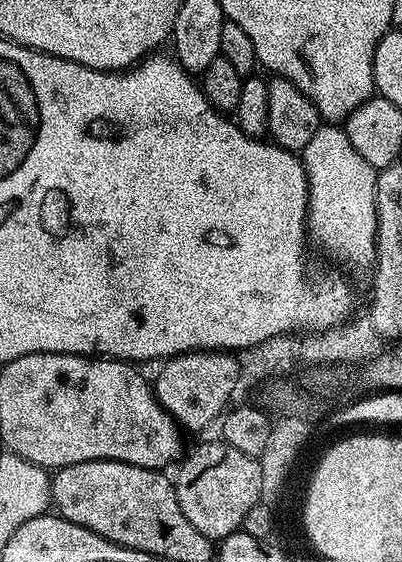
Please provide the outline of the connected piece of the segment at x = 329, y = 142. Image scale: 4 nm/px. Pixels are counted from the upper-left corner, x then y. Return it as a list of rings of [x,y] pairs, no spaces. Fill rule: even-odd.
[[[322,124],[311,136],[311,144],[303,152],[305,175],[309,185],[307,234],[333,258],[349,266],[372,267],[377,260],[377,176],[379,171],[355,150],[355,144],[344,128],[337,124]]]

